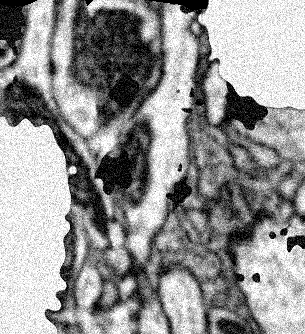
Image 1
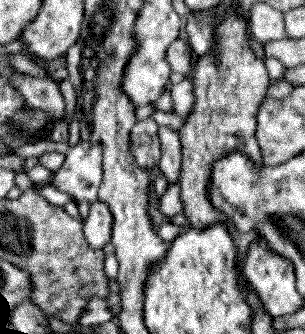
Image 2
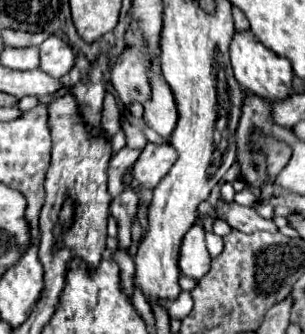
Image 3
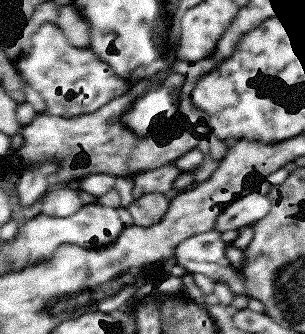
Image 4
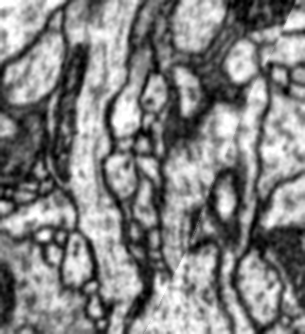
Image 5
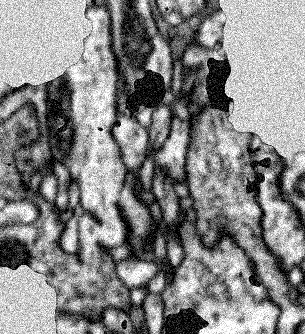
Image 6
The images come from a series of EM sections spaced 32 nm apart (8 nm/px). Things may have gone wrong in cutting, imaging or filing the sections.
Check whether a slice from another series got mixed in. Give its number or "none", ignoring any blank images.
1

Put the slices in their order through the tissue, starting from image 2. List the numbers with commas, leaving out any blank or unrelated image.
2, 4, 5, 3, 6

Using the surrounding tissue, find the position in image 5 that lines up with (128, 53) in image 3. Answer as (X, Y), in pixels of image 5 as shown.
(158, 70)

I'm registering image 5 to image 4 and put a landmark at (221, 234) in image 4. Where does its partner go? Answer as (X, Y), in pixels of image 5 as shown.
(65, 236)

